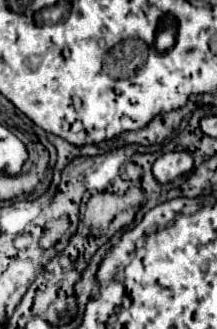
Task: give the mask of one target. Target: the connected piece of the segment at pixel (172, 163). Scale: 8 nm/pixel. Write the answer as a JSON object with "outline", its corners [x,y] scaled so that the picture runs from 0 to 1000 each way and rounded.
{"outline":[[[765,465],[710,489],[700,526],[728,556],[783,556],[885,514],[894,489],[866,465]]]}

